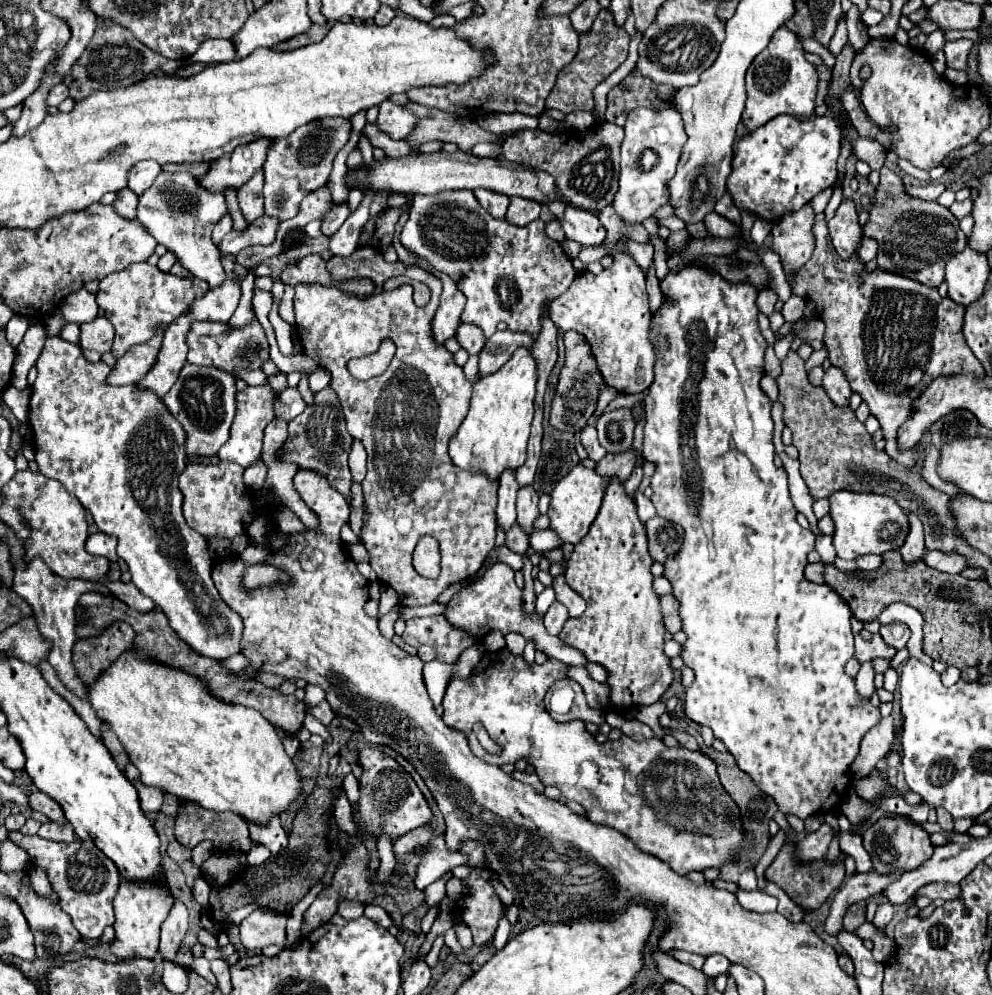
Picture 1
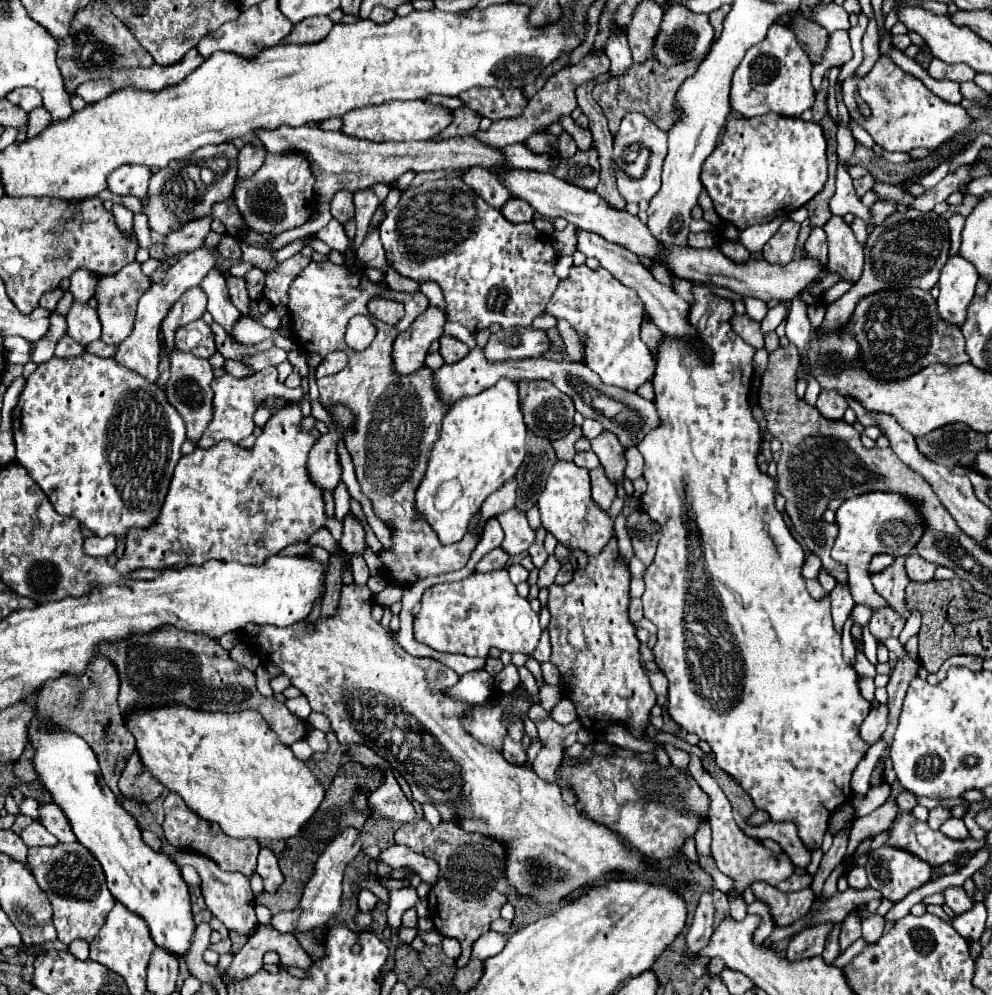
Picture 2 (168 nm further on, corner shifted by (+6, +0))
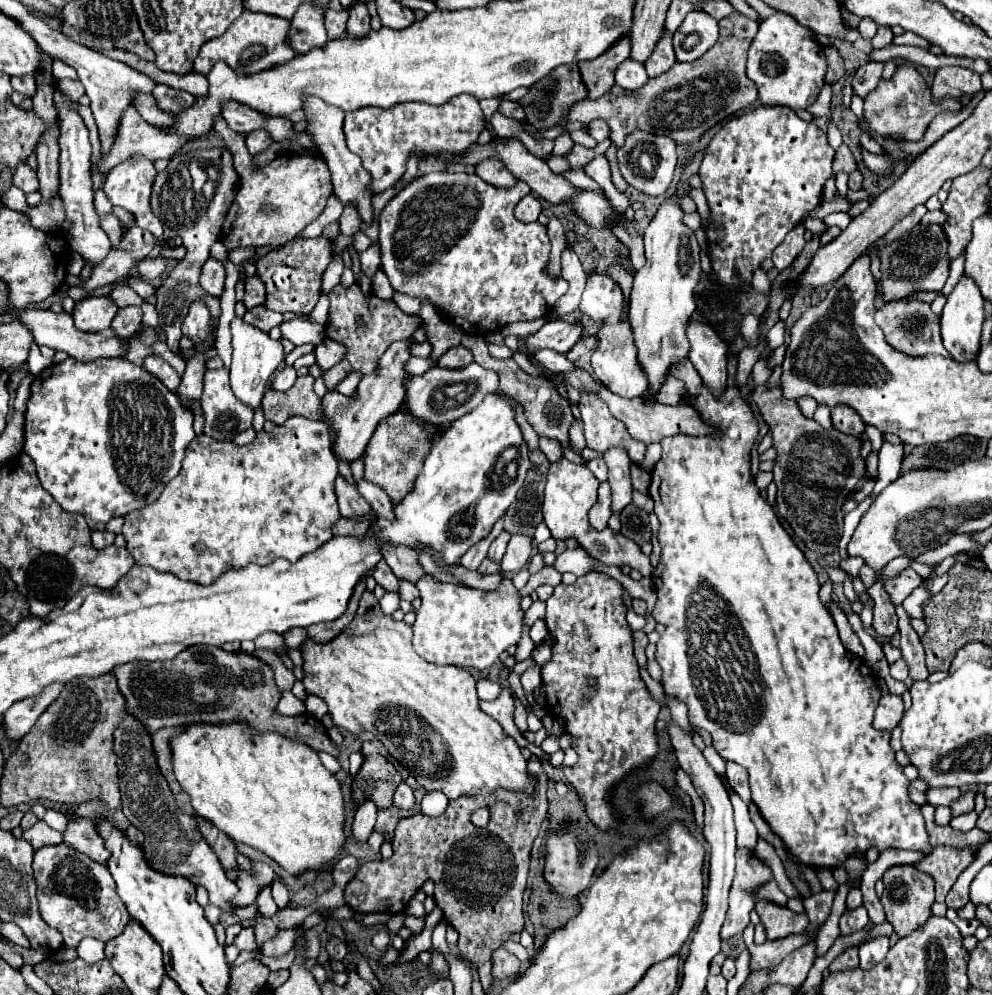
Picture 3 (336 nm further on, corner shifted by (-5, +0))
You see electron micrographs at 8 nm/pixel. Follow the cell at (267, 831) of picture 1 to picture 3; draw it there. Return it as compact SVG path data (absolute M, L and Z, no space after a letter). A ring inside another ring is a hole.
M276 876L274 882L272 882L272 896L274 896L278 908L284 908L284 906L288 904L288 900L290 900L290 890L288 890L288 886L284 884L284 880L278 878L278 876Z

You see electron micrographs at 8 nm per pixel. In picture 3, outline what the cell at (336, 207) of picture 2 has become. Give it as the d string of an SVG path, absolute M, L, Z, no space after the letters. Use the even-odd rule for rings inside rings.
M346 204L344 212L340 216L340 232L342 236L354 236L360 230L362 218L358 214L358 208L354 204Z

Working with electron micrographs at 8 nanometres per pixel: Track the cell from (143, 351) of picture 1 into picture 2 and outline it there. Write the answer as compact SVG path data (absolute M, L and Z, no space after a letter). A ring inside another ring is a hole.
M199 248L199 250L193 250L193 252L185 254L183 258L179 258L179 260L167 270L163 282L153 284L151 290L147 290L147 292L139 298L137 318L135 318L133 332L123 340L123 344L119 344L119 350L117 350L117 354L115 354L115 360L117 360L117 362L121 362L121 364L127 366L129 370L141 374L143 378L147 378L147 380L151 380L151 382L157 382L157 378L159 378L157 364L159 364L159 352L161 352L159 336L157 336L157 334L159 334L161 322L163 322L163 318L167 316L169 308L179 300L179 296L181 296L187 288L201 284L201 280L207 276L207 272L215 266L217 256L219 256L217 248L213 248L213 250Z

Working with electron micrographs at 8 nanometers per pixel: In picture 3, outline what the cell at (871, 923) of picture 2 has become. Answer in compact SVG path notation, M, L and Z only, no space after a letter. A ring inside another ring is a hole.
M874 936L872 940L864 942L860 946L860 966L866 968L866 970L872 968L872 966L876 966L878 960L882 956L886 956L888 948L890 948L890 940L886 936Z

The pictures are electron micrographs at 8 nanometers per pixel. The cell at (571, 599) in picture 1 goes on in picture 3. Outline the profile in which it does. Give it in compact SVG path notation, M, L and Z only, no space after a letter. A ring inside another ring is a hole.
M514 534L508 542L508 550L502 558L502 572L510 574L510 572L522 570L528 564L530 554L532 554L532 538Z

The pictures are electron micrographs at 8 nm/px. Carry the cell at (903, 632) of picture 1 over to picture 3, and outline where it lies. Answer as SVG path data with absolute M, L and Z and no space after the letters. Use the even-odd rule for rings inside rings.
M878 582L874 586L868 588L870 596L874 598L874 630L882 636L888 636L892 638L896 632L898 632L898 618L896 618L896 612L894 612L894 604L890 600L890 596L886 594L884 586Z

